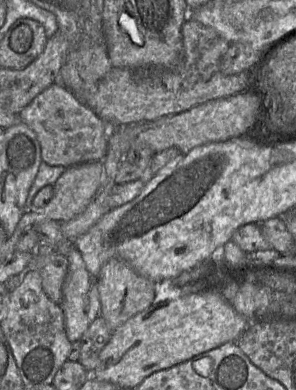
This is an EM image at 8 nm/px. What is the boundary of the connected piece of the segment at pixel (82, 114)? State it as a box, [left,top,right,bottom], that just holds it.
[18,81,109,168]

